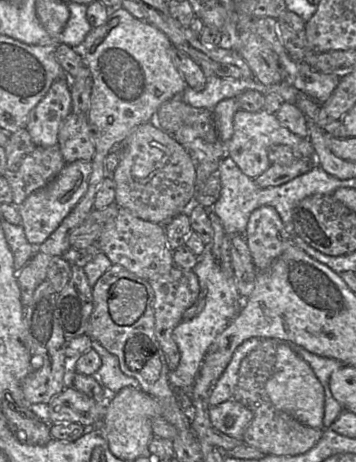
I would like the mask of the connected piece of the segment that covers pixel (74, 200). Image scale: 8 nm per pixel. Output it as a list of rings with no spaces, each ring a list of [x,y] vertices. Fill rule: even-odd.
[[[76,160],[68,163],[52,181],[31,193],[17,206],[26,238],[31,244],[42,244],[78,204],[87,191],[91,172],[91,161]]]

